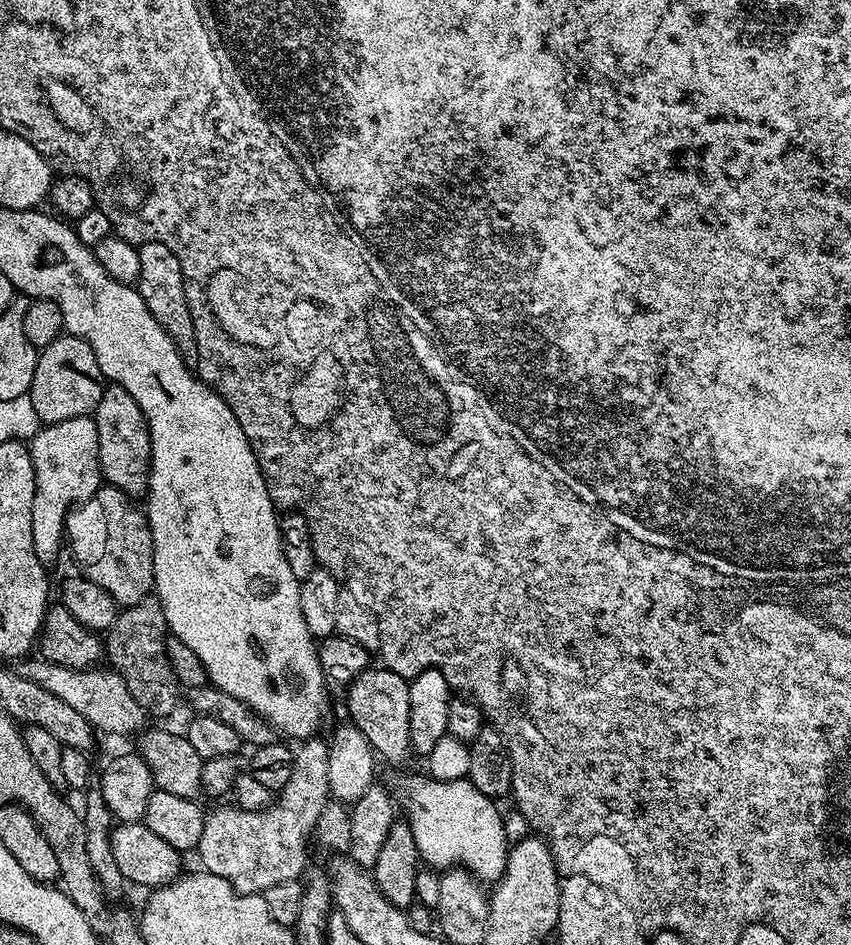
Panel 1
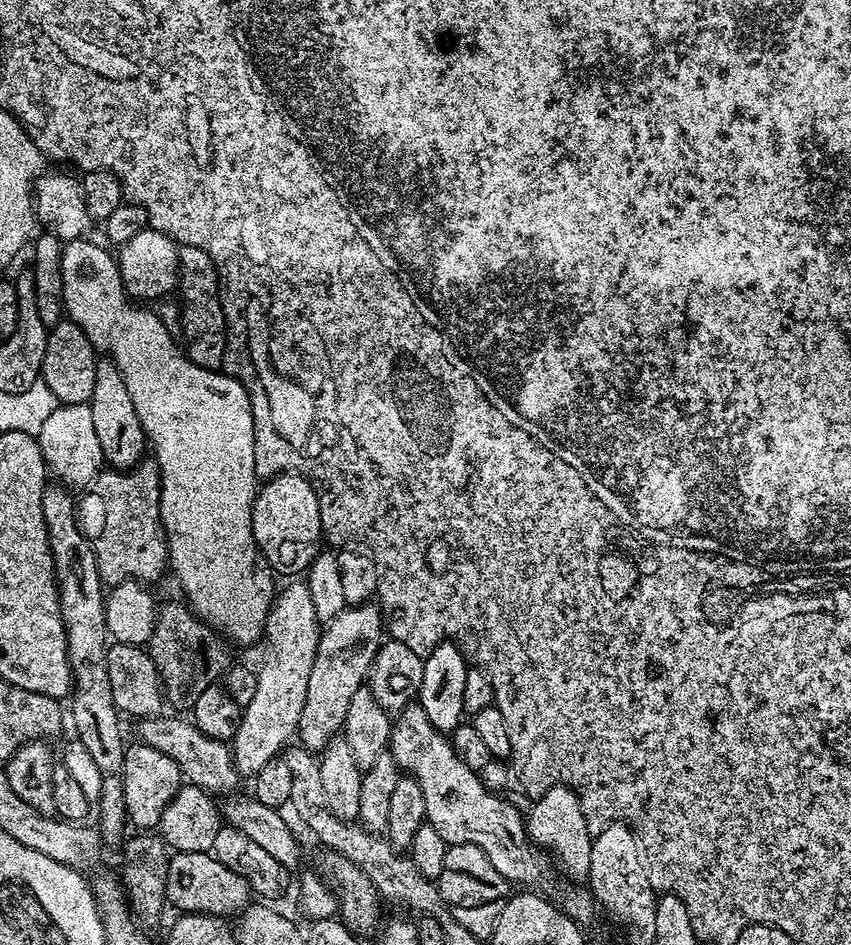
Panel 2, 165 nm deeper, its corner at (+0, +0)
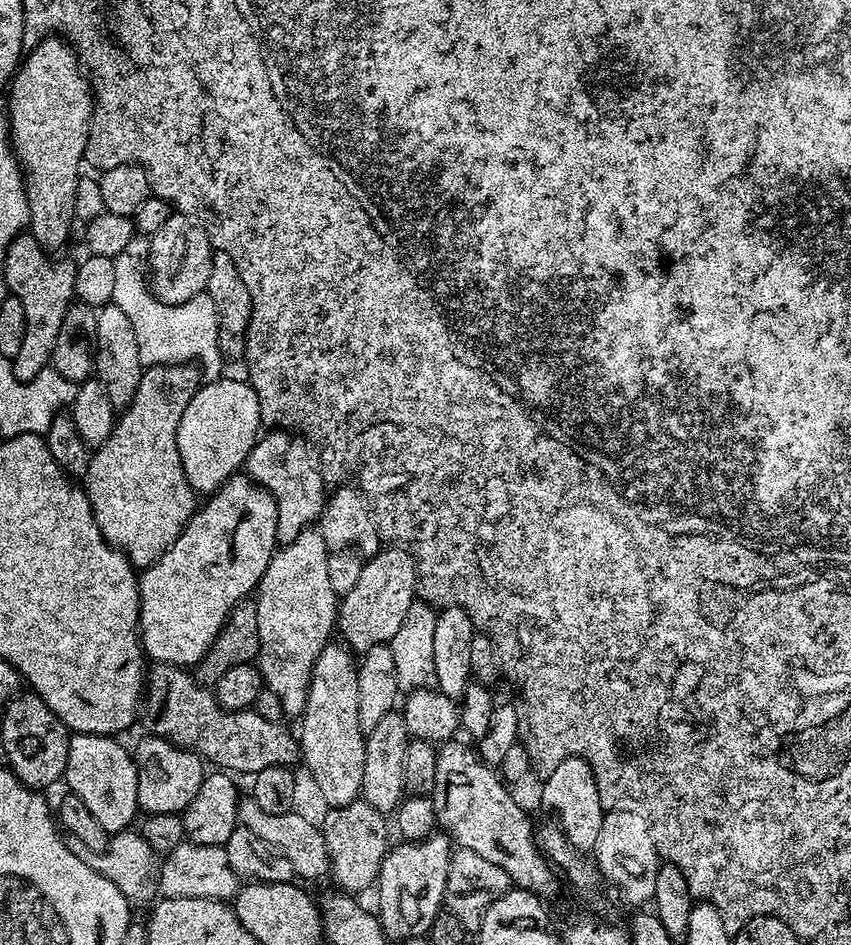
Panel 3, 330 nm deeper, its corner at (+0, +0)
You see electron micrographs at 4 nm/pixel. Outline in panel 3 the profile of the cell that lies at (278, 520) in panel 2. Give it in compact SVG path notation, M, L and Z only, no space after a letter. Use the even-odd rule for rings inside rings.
M268 430L257 439L255 446L250 450L246 461L247 475L252 477L254 483L266 489L274 498L278 510L278 522L276 523L276 539L281 545L294 542L303 531L311 529L317 523L324 509L326 499L326 481L320 473L320 466L313 449L307 440L299 435L283 430Z

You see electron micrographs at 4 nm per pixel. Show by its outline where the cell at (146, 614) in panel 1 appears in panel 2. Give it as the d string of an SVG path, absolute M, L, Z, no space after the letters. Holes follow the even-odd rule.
M177 600L159 605L146 651L158 670L167 703L188 710L194 702L198 702L198 694L202 694L208 684L215 684L223 677L230 659L221 633L205 624L187 603Z

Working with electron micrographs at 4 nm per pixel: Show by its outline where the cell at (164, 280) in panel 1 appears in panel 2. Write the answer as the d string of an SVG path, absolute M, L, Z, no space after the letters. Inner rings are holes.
M179 245L180 278L178 281L178 327L184 331L188 343L186 355L199 368L223 369L224 350L228 347L228 327L224 321L224 311L220 305L220 282L210 254L204 248Z

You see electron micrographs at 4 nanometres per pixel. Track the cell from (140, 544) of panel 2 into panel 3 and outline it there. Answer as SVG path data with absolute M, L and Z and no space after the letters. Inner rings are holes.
M191 363L145 367L140 375L138 390L128 407L119 413L110 438L106 438L106 442L102 442L99 448L92 452L92 461L86 477L86 491L92 513L98 522L98 530L104 536L104 541L111 548L117 548L137 570L143 570L158 562L158 558L162 558L162 554L170 550L178 534L182 534L193 512L197 511L198 493L192 489L182 470L176 435L178 422L182 422L182 414L186 406L190 406L190 398L194 398L201 383L201 369Z

